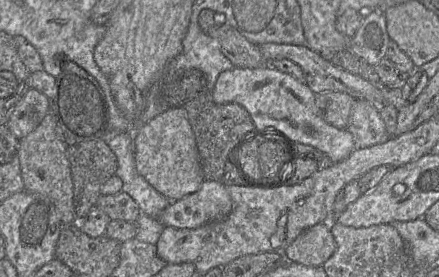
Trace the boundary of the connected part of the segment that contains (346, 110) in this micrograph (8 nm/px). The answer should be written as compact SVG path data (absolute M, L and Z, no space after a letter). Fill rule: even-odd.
M344 92L315 94L316 105L321 117L330 125L346 129L355 98Z

